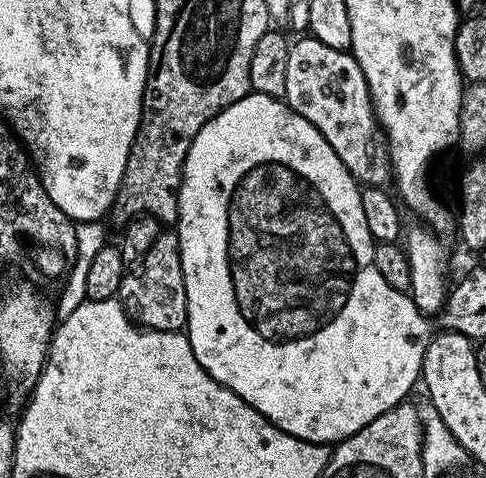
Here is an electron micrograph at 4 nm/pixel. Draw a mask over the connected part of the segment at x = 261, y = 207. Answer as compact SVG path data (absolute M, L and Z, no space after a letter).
M254 92L245 95L241 100L237 100L237 104L225 108L216 118L209 120L205 124L205 128L201 128L201 132L197 132L183 165L183 183L179 189L177 233L179 236L179 251L181 252L181 268L185 276L185 292L187 293L185 333L187 339L191 342L193 356L197 356L201 368L205 368L205 372L209 372L209 376L213 376L213 380L217 380L221 385L229 387L234 394L241 396L241 400L245 400L254 410L261 412L261 416L268 418L276 428L289 432L306 442L321 442L324 444L344 442L346 438L353 436L361 428L368 426L377 416L381 416L387 410L392 410L394 406L404 401L408 397L407 393L414 388L415 382L417 386L420 381L423 373L423 357L427 351L427 345L430 344L433 337L433 329L431 330L430 324L427 323L430 322L428 315L419 311L417 304L411 299L410 293L397 288L389 288L389 284L385 284L381 272L377 272L377 264L373 264L373 252L376 243L372 239L369 228L365 228L365 212L361 212L360 189L360 183L356 182L355 177L347 171L345 164L341 164L337 152L333 152L333 148L329 148L325 136L321 136L321 132L317 132L317 128L313 128L313 124L309 124L309 120L305 120L305 116L301 116L296 110L291 109L286 101Z

